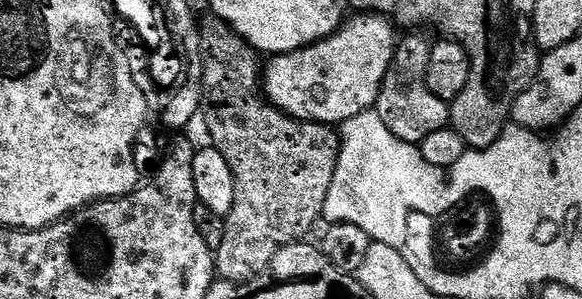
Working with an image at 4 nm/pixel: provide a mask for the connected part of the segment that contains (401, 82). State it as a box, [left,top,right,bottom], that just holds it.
[376,33,450,145]

